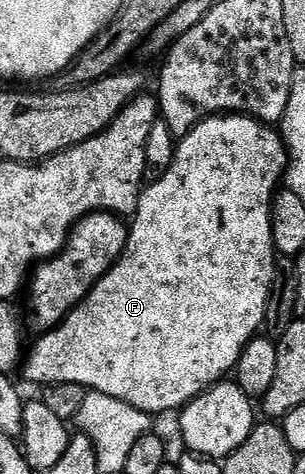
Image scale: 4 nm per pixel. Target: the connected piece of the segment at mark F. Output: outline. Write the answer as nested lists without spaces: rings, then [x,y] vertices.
[[[222,113],[204,119],[191,133],[179,140],[177,152],[171,165],[160,177],[142,190],[137,209],[128,224],[129,236],[127,245],[119,257],[119,261],[89,290],[89,295],[52,331],[44,332],[33,348],[28,348],[23,359],[23,372],[29,383],[74,383],[83,385],[89,391],[107,393],[107,397],[115,397],[119,401],[127,401],[140,411],[146,411],[150,417],[157,417],[164,411],[180,412],[192,399],[199,397],[208,387],[222,382],[225,375],[236,368],[243,349],[262,330],[267,309],[267,297],[273,280],[273,230],[271,229],[271,209],[273,197],[282,186],[285,168],[289,165],[289,152],[285,149],[285,141],[281,138],[276,126],[260,123],[249,115]]]

